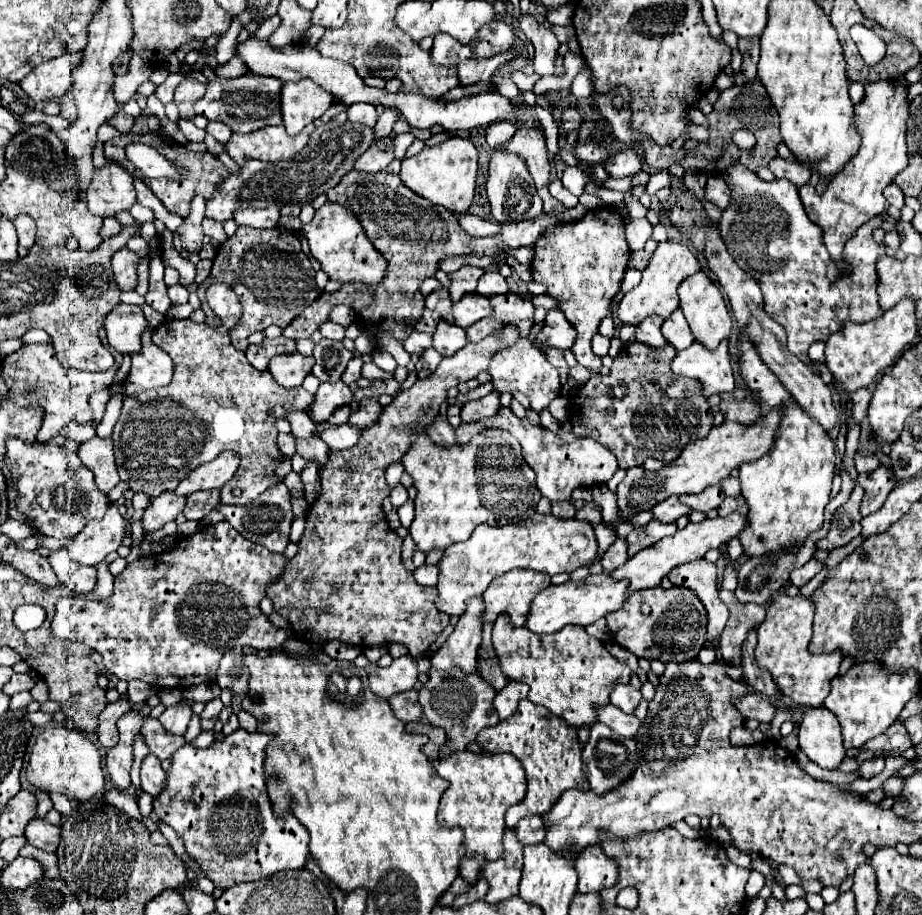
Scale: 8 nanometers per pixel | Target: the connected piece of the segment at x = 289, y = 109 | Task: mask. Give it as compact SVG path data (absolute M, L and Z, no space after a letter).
M302 79L290 85L284 83L280 91L280 109L286 131L290 135L300 133L308 123L320 119L332 103L332 95L318 89L314 81Z

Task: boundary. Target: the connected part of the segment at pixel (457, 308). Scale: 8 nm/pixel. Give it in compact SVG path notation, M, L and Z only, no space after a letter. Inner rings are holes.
M466 293L458 303L454 303L454 323L462 329L488 317L490 313L492 307L488 297L478 297L476 293Z

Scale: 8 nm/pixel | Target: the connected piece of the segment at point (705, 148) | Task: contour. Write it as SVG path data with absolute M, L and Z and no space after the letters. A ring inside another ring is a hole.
M760 81L734 83L730 89L720 93L718 101L714 103L714 111L706 117L708 117L710 139L706 143L698 143L698 147L694 147L690 151L684 151L684 157L680 161L684 169L696 169L696 171L704 171L704 173L712 175L712 173L718 173L718 169L722 169L722 173L724 173L736 161L746 165L748 169L758 169L760 165L768 165L768 161L776 157L776 145L782 141L780 131L778 131L778 113ZM722 97L734 97L734 99L722 99ZM736 129L752 131L756 135L758 143L746 151L738 149L732 143L732 131L736 131Z

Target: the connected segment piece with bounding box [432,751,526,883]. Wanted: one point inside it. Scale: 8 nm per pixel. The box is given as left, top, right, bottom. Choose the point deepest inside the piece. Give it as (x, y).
(482, 785)

